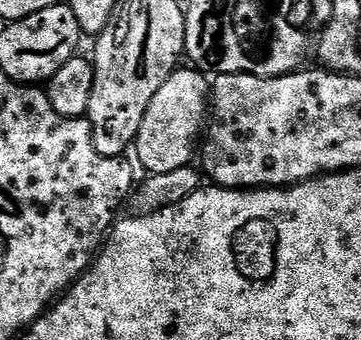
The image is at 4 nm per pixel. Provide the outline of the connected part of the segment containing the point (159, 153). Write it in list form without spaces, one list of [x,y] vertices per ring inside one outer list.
[[[179,68],[170,75],[149,102],[144,120],[141,121],[135,146],[140,155],[140,162],[144,164],[147,173],[172,172],[173,169],[182,168],[191,163],[190,158],[193,150],[195,153],[208,112],[210,84],[201,71],[189,69]]]

